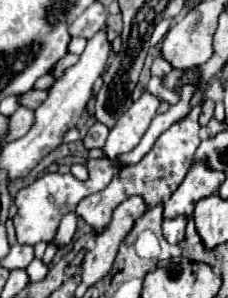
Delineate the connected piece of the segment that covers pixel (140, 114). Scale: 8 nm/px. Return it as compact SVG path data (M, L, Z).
M143 92L141 98L117 120L115 128L109 132L109 138L103 146L107 156L115 158L123 152L131 152L139 144L151 120L155 118L157 108L159 108L159 98L155 98L149 92Z

